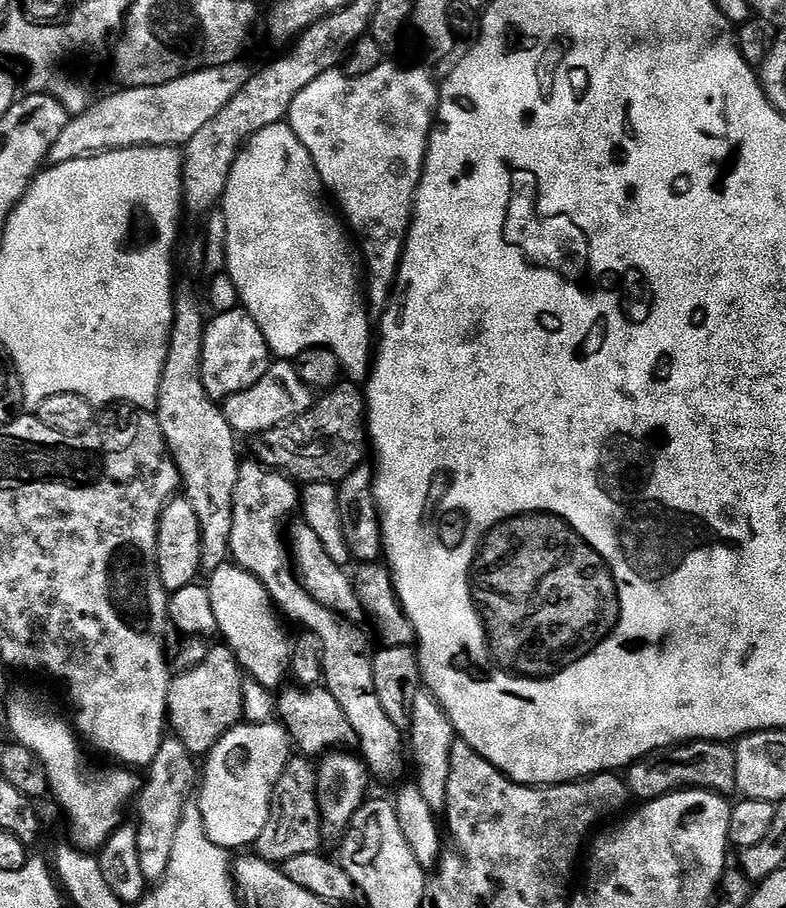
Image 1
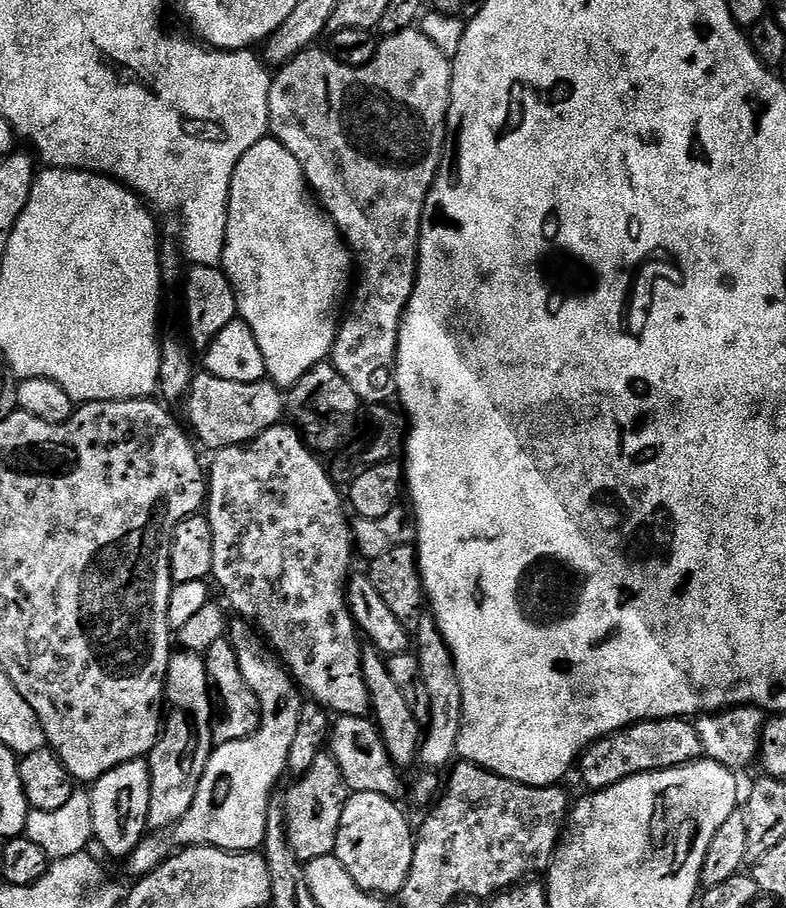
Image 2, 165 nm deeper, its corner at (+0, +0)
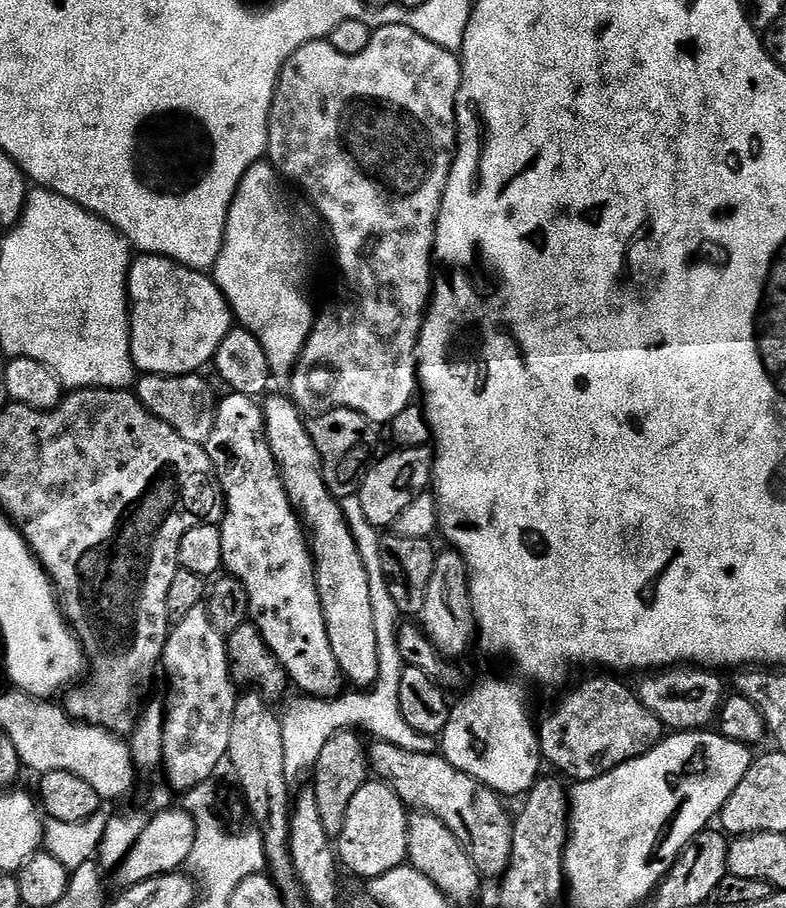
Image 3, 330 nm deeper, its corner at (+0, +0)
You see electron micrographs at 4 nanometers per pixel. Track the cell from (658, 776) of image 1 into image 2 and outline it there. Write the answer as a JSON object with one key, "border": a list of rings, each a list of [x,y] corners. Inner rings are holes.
{"border":[[[671,716],[661,720],[641,720],[639,724],[631,724],[620,732],[615,732],[609,736],[604,736],[601,740],[595,740],[594,743],[584,750],[583,756],[578,761],[580,776],[584,779],[585,789],[592,792],[601,792],[618,782],[622,782],[631,776],[646,774],[647,772],[661,772],[677,768],[683,764],[689,764],[704,756],[704,746],[702,738],[698,736],[698,730],[691,719]]]}

